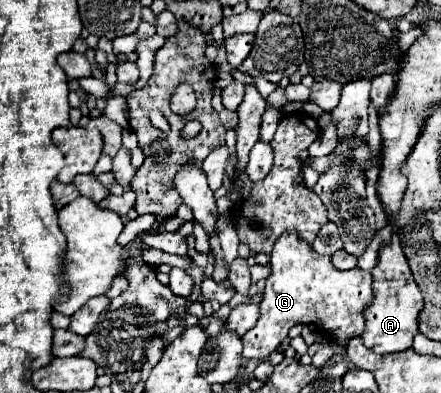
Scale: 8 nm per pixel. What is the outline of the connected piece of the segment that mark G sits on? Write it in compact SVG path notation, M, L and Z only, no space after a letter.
M282 234L282 238L278 238L278 242L274 244L272 254L270 254L270 268L272 268L272 274L266 278L264 298L260 302L258 324L242 336L244 358L266 360L288 336L288 330L298 322L318 324L318 326L322 324L328 330L328 334L332 334L332 338L338 342L344 342L350 336L360 336L364 332L364 310L372 302L370 298L374 298L370 272L364 272L360 268L352 268L352 270L344 270L344 272L336 270L330 262L330 256L312 252L312 248L306 246L302 240L298 240L296 234Z

